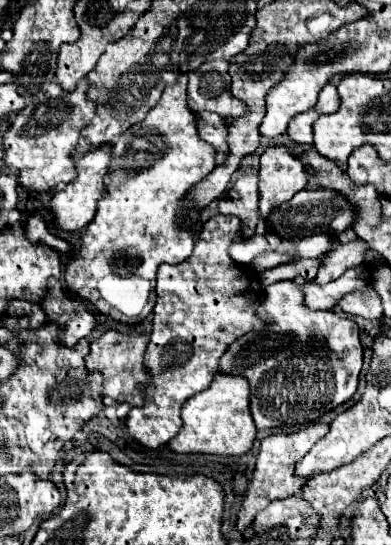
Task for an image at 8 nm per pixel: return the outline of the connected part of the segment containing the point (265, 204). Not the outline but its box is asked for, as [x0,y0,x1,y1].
[259,146,307,226]

